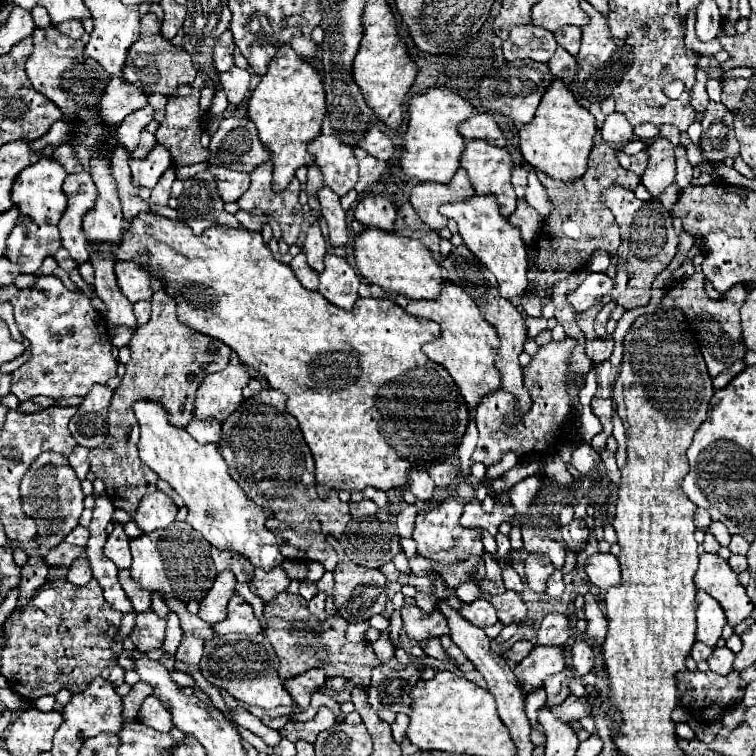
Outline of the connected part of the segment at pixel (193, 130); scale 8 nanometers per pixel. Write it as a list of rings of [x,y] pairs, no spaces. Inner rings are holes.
[[[182,85],[173,97],[167,101],[167,115],[161,127],[157,129],[155,137],[157,143],[167,147],[173,155],[175,165],[191,165],[191,163],[201,163],[209,159],[209,151],[203,149],[201,145],[201,127],[203,127],[203,115],[199,111],[200,91],[191,88],[189,85]]]

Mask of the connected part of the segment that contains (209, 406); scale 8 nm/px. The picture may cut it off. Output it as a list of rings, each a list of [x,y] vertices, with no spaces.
[[[229,363],[219,373],[207,375],[199,385],[195,397],[195,415],[197,417],[215,417],[219,421],[227,419],[243,401],[241,389],[249,383],[251,375],[243,363]]]

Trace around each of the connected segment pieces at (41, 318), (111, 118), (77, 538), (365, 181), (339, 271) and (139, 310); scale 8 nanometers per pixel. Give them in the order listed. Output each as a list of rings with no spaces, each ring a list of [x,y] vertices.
[[[41,275],[33,287],[21,289],[17,299],[11,301],[11,305],[15,309],[15,321],[19,331],[31,343],[31,359],[15,371],[15,383],[11,385],[11,393],[19,401],[27,401],[35,395],[45,395],[53,399],[73,395],[85,397],[93,385],[105,385],[111,377],[115,377],[117,361],[111,355],[113,345],[107,335],[105,319],[91,307],[87,295],[69,291],[55,275]]]
[[[111,77],[107,91],[103,95],[103,103],[99,105],[99,113],[103,123],[119,125],[123,117],[141,109],[149,103],[149,95],[139,91],[135,85],[121,77]]]
[[[75,527],[75,529],[65,537],[67,543],[77,545],[77,547],[85,547],[85,545],[87,545],[87,539],[89,539],[89,531],[87,531],[85,527]]]
[[[361,147],[355,149],[355,157],[359,161],[359,181],[357,181],[355,189],[361,193],[363,189],[367,189],[373,181],[377,181],[381,177],[381,173],[387,167],[387,163],[381,161],[381,159],[377,159],[377,157],[373,157],[373,155],[369,155]]]
[[[325,255],[325,271],[321,273],[319,293],[341,309],[353,309],[359,287],[359,277],[345,257]]]
[[[139,301],[133,305],[133,311],[135,311],[135,317],[137,317],[137,325],[143,325],[149,321],[149,315],[151,315],[151,303],[149,301]]]

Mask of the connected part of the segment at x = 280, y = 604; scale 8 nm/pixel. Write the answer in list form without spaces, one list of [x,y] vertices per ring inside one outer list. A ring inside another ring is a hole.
[[[283,591],[279,597],[269,601],[265,605],[265,617],[267,627],[265,635],[269,643],[273,645],[277,657],[279,657],[279,677],[283,681],[293,679],[295,675],[309,671],[309,669],[323,669],[327,677],[345,677],[355,687],[367,687],[371,669],[379,663],[379,657],[369,641],[363,643],[351,643],[345,637],[347,621],[341,615],[329,615],[325,621],[315,619],[309,609],[307,601],[301,595],[293,595]]]

